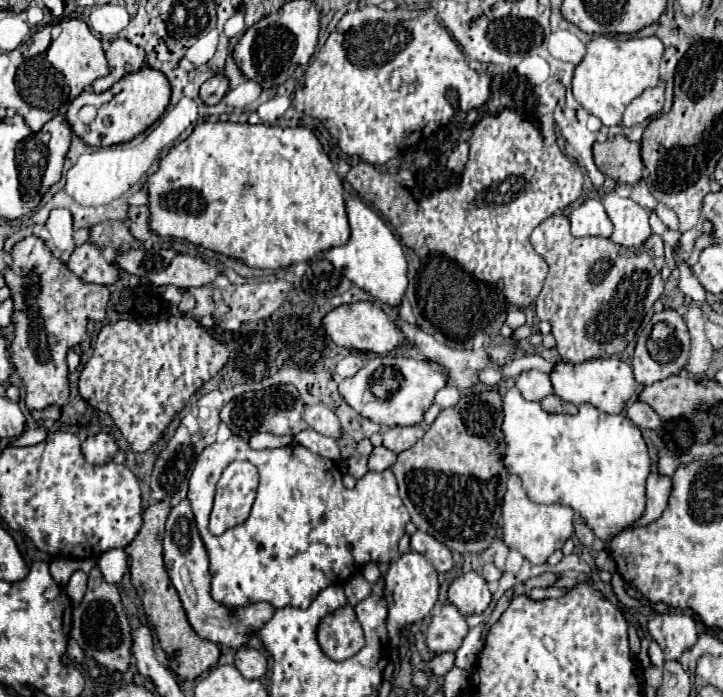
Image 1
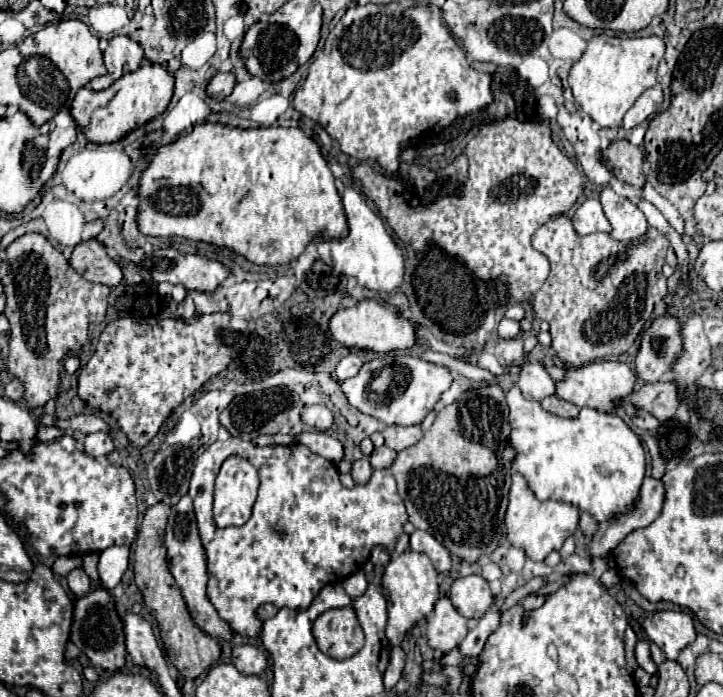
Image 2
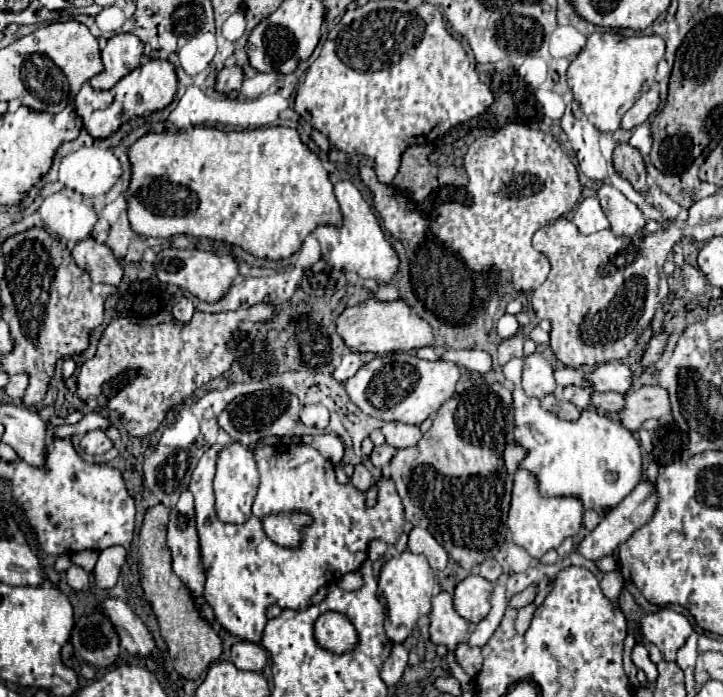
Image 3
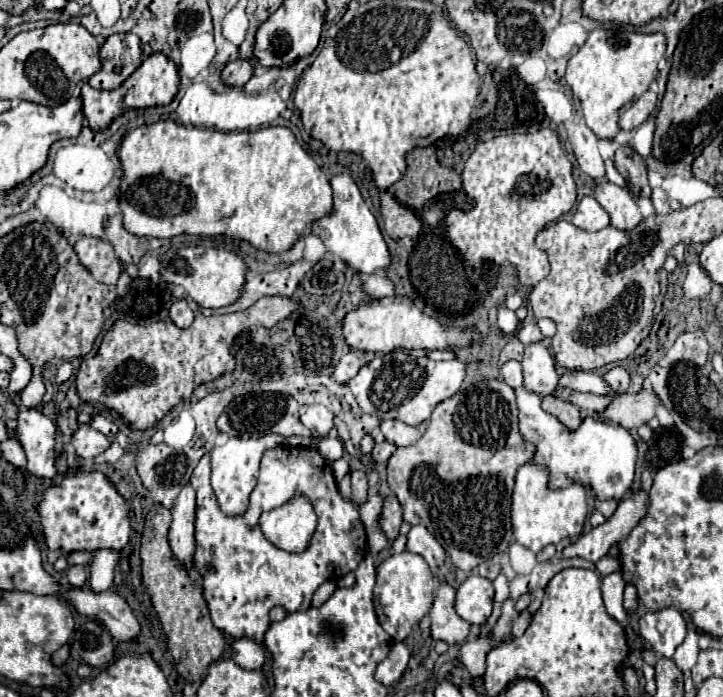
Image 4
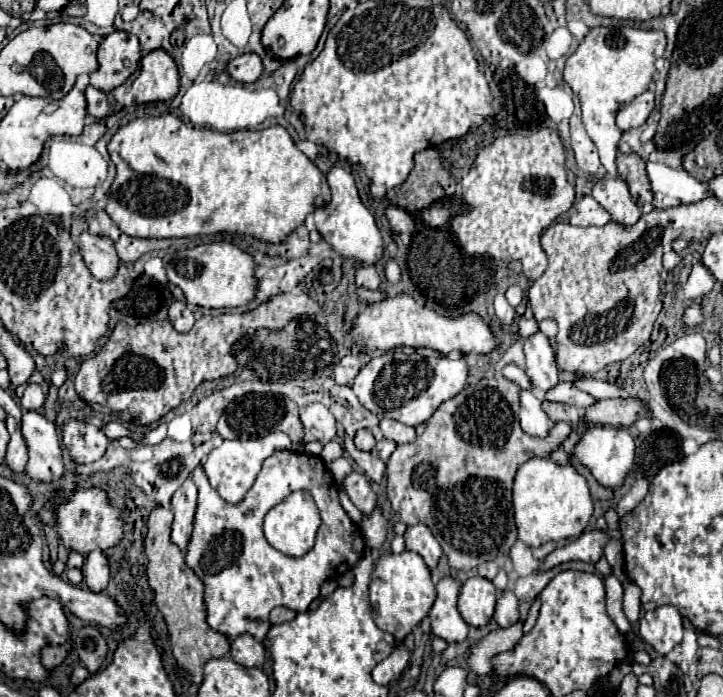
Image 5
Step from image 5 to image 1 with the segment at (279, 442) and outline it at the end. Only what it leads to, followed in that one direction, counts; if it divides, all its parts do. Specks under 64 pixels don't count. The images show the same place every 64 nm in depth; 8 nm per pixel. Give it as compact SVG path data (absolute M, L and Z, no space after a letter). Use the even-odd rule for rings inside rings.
M230 462L216 485L214 508L210 516L210 532L222 534L224 530L242 524L254 504L258 488L258 470L250 462Z

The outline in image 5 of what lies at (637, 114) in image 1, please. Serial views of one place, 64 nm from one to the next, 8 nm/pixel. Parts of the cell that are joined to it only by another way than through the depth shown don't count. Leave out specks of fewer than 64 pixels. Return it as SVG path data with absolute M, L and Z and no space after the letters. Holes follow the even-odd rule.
M646 90L640 96L636 96L630 104L626 104L624 108L618 110L616 126L622 132L626 132L630 128L636 128L636 126L642 126L648 120L652 108L654 108L654 92Z

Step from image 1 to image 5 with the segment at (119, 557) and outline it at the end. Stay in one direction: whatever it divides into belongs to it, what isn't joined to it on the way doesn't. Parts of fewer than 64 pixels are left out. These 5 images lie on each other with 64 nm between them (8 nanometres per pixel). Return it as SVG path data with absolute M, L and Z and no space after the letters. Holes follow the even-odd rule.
M92 550L88 554L88 558L84 562L84 568L82 568L82 574L84 574L86 586L92 592L102 592L102 588L108 586L110 570L108 570L108 560L102 554L102 550Z

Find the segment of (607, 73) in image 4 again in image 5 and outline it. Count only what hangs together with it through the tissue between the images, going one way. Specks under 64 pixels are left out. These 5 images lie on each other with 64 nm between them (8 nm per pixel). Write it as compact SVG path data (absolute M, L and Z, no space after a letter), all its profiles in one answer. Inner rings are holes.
M600 26L592 28L586 38L578 44L576 52L568 56L564 68L564 80L572 88L574 94L580 98L582 106L582 122L598 148L600 162L604 164L608 176L618 178L616 172L616 156L618 144L622 138L620 128L616 126L614 118L622 104L628 104L632 98L648 90L648 84L656 72L656 58L664 54L666 36L662 30L642 30L630 26Z

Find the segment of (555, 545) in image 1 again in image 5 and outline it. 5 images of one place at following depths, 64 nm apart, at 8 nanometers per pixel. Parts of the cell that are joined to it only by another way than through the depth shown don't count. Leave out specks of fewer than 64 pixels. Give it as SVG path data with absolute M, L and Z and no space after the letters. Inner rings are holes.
M532 458L518 468L512 504L518 538L528 546L540 546L550 540L558 542L562 538L578 538L594 512L594 500L586 478L576 472L572 464L562 466L552 458Z

